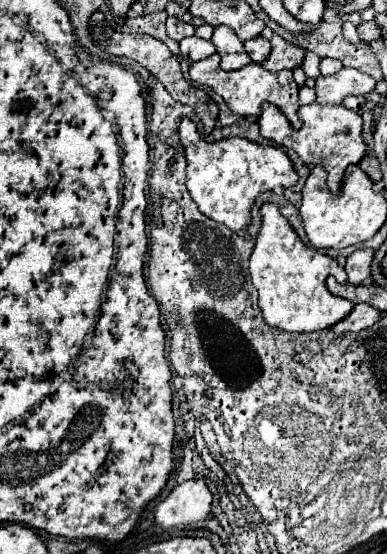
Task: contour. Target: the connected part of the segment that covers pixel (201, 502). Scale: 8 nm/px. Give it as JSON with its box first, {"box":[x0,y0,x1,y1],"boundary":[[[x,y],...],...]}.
{"box":[156,478,212,528],"boundary":[[[202,478],[188,480],[176,486],[158,506],[156,524],[162,528],[178,528],[182,524],[192,524],[208,520],[212,510],[212,494]]]}

